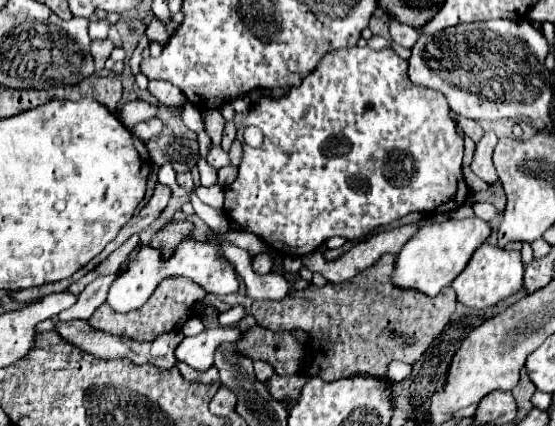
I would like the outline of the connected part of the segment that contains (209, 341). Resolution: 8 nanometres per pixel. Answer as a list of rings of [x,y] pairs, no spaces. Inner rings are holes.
[[[209,328],[199,332],[197,336],[185,336],[177,346],[177,360],[187,362],[197,370],[207,370],[213,366],[213,352],[221,342],[239,340],[241,332],[237,328]]]

